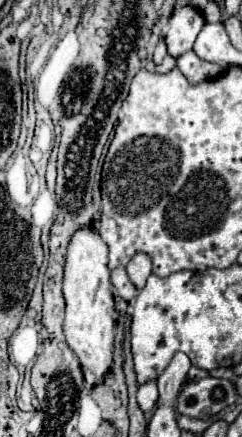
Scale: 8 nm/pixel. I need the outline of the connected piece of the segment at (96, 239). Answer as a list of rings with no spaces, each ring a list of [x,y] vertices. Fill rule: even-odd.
[[[94,226],[76,230],[68,242],[62,291],[66,300],[66,318],[63,322],[66,342],[76,352],[84,368],[104,378],[106,372],[112,368],[116,312],[108,268],[108,246]]]

